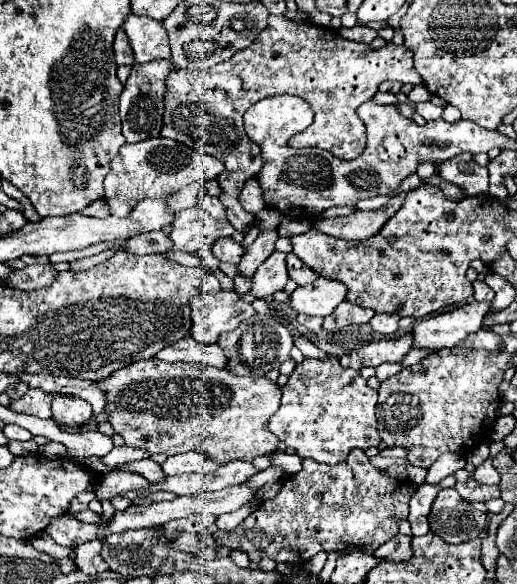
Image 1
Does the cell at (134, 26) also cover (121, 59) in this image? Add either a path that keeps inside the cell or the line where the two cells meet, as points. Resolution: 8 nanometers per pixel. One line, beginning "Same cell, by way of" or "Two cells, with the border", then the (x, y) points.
Two cells, with the border (122, 28), (124, 29), (125, 34), (128, 36), (130, 47), (132, 47), (132, 51), (134, 52), (135, 64)

